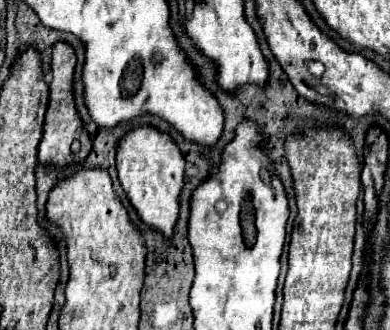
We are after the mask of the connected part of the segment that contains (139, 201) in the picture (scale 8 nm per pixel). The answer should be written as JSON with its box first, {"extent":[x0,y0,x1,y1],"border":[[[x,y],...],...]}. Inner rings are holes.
{"extent":[116,128,184,242],"border":[[[136,128],[120,140],[116,166],[120,184],[130,204],[138,212],[138,218],[160,232],[166,242],[170,242],[180,216],[180,194],[184,186],[184,158],[178,146],[168,134],[154,128]]]}

